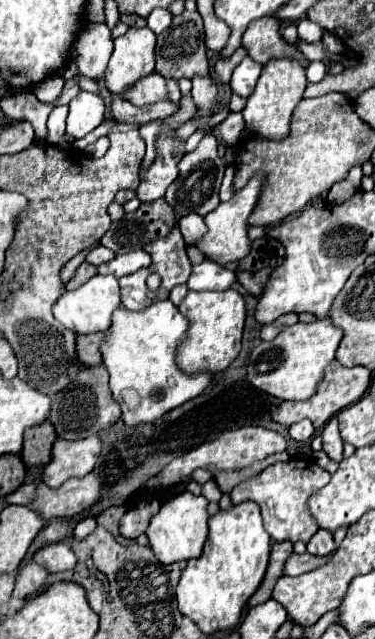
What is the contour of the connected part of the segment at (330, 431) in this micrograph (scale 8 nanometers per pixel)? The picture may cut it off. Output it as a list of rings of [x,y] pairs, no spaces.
[[[337,417],[329,419],[329,423],[325,425],[323,433],[323,451],[333,459],[333,461],[341,461],[343,459],[343,441],[339,435],[339,427],[337,427]]]

